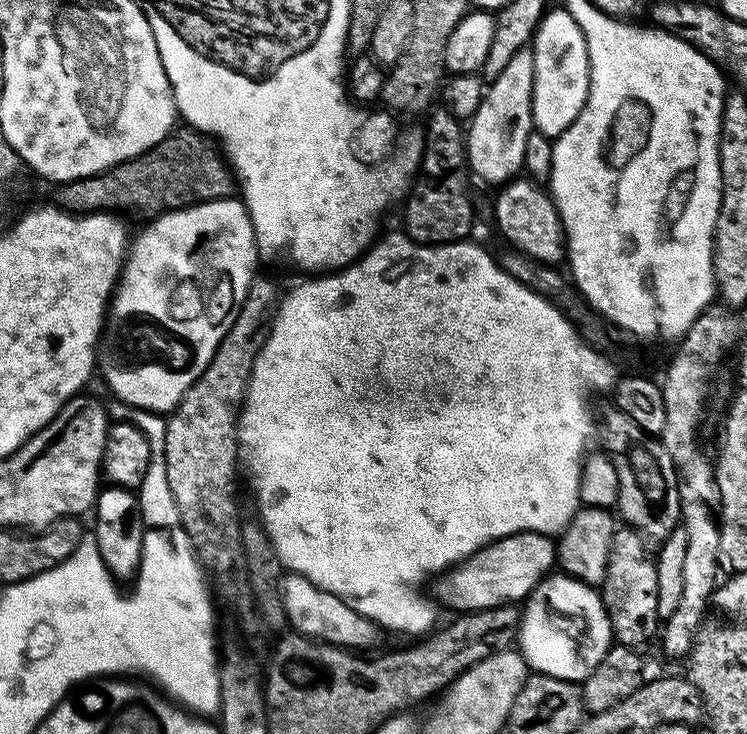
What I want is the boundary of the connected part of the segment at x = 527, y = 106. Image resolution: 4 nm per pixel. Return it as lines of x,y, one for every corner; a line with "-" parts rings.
525,46
518,50
518,54
514,54
514,58
510,58
510,62
502,70
502,74
498,74
498,78
494,78
487,85
486,91
481,98
481,104
477,108
477,112
470,119
470,123
466,128
466,143
468,146
468,163
467,167
472,168
472,172
476,176
481,176
488,184
496,184
500,186
509,178
517,175
516,171
524,168
524,159
522,154
526,151
526,138
534,130
532,123
532,86
534,82
534,58
532,57
531,47

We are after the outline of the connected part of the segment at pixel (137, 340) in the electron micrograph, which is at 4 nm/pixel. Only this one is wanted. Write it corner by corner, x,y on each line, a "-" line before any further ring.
225,198
222,200
203,200
200,204
189,204
169,211
159,213
140,233
135,233
130,247
126,252
126,259
122,265
122,271
118,277
116,291
112,293
110,307
106,313
106,323
102,329
102,335
98,345
98,372
104,375
108,388
121,400
125,406
132,408
144,408
146,411
168,414
179,404
180,399
190,390
197,376
201,376
208,363
214,358
218,346
224,341
226,321
233,315
234,309
244,303
246,294
250,290
253,280
257,279
256,235
252,229
252,223
244,209
244,202
239,198

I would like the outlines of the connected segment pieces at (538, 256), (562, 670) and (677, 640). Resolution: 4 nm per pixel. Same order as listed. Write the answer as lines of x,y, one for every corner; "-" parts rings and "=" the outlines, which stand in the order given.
512,178
499,189
496,196
496,228
509,240
515,251
524,253
541,264
560,266
566,260
564,223
556,211
556,201
531,178
=
568,573
546,576
525,601
521,611
518,650
537,675
581,683
590,676
614,642
603,595
=
692,460
683,465
680,485
680,518
682,527
686,530
686,559
682,565
682,598
674,614
663,621
664,652
668,656
687,657
692,651
692,643
696,633
705,623
704,615
708,612
708,602
713,599
718,587
716,575
722,572
720,566
720,525
718,512
714,505
717,503
716,477
711,463
704,460

